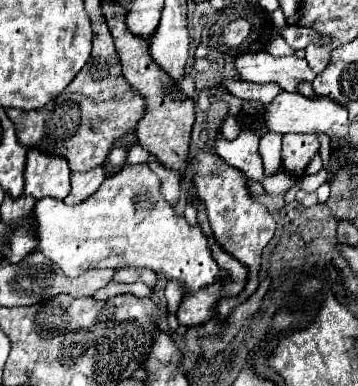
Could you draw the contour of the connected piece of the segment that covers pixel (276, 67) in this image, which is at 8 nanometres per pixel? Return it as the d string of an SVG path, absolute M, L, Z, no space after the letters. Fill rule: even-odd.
M248 52L236 56L232 62L240 80L246 82L276 82L286 92L296 92L296 84L300 80L312 82L316 72L308 66L306 58L296 56L272 56L268 52Z

